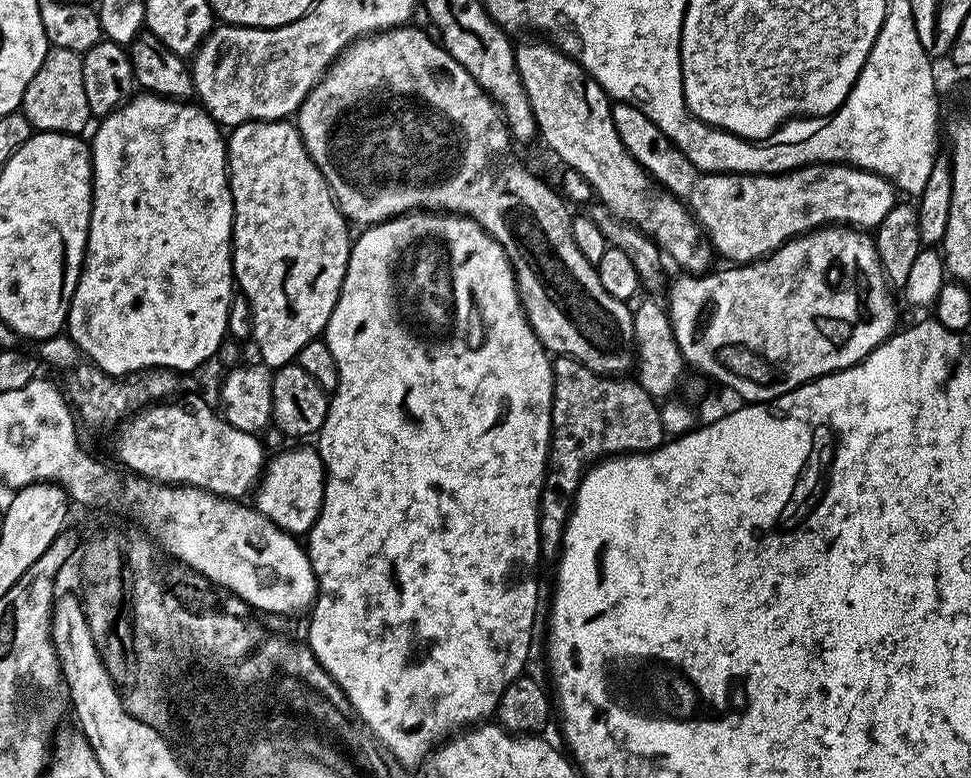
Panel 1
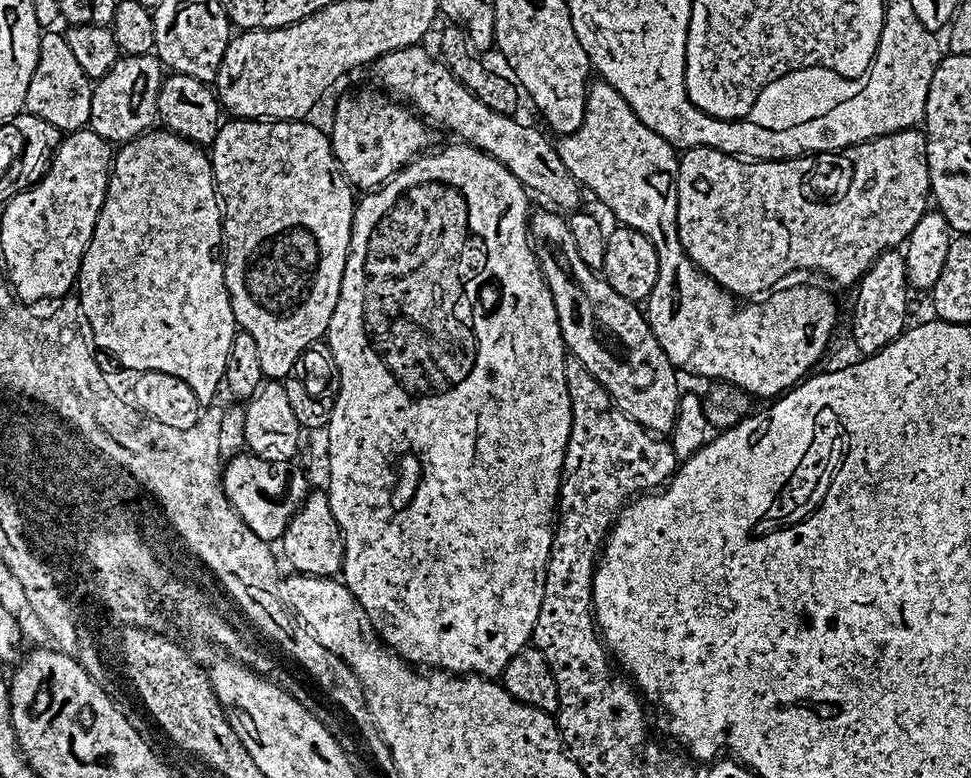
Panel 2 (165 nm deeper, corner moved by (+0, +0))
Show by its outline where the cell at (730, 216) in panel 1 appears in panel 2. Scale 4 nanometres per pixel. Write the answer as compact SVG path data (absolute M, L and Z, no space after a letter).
M904 128L900 132L891 132L873 140L868 139L861 144L852 144L838 152L818 152L779 158L780 160L745 160L730 152L719 152L713 148L686 148L679 157L680 165L676 175L676 197L678 198L678 238L684 247L684 253L702 269L713 282L719 284L726 292L736 298L748 296L756 298L769 290L775 289L776 283L783 276L796 272L799 268L809 268L812 272L821 272L829 276L836 284L855 285L865 270L877 260L881 252L896 250L907 240L910 230L922 218L922 214L930 204L930 189L928 186L928 163L926 162L926 146L924 133L916 128Z

